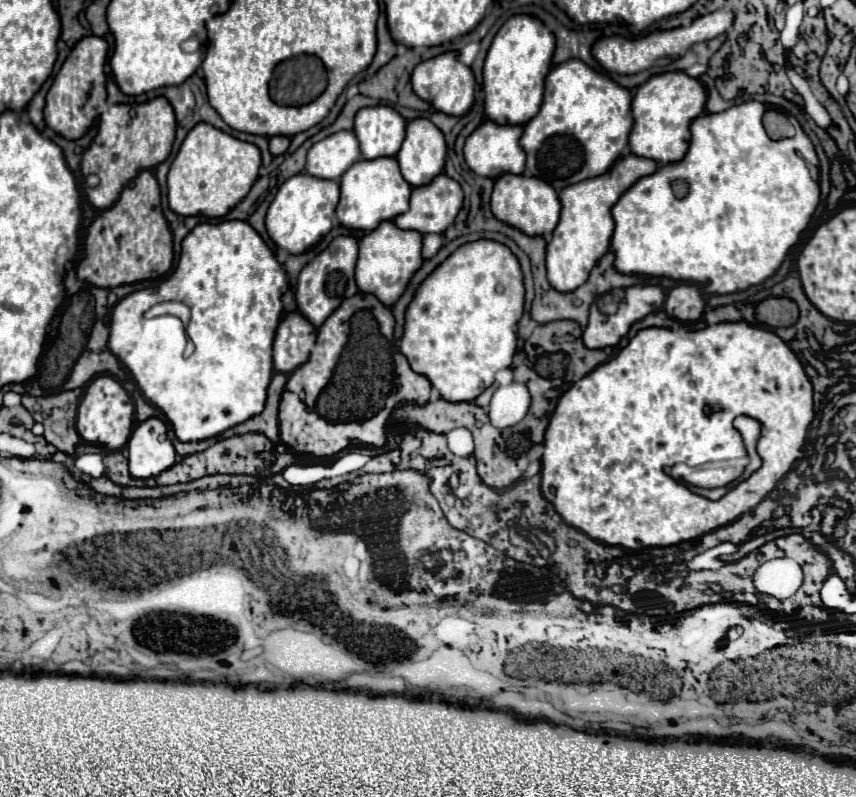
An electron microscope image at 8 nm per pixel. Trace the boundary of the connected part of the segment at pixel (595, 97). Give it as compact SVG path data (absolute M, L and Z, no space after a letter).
M569 59L555 65L545 81L545 97L539 113L525 123L521 137L521 147L527 153L527 175L545 179L557 193L573 183L579 183L589 177L603 175L621 155L627 145L629 133L633 127L631 117L631 93L629 89L617 85L607 75L591 69L581 59Z

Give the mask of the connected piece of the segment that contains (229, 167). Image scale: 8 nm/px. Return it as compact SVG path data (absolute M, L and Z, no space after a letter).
M197 123L187 133L175 161L171 163L167 187L169 207L177 215L205 215L223 217L231 211L251 189L261 167L261 151L247 141L239 141L209 123Z

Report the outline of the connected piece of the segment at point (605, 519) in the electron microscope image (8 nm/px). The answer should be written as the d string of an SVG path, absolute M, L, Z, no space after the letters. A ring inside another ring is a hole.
M733 321L733 323L717 323L709 325L705 329L693 329L688 326L678 328L647 327L641 329L625 349L611 361L603 363L601 367L593 369L589 375L579 379L561 397L561 403L557 405L549 427L545 431L545 453L543 453L543 471L541 471L541 491L547 501L553 503L555 511L565 519L565 523L577 527L585 535L589 535L595 541L601 541L605 545L621 545L627 549L639 549L639 547L665 547L679 541L689 541L693 537L699 537L703 533L709 533L717 527L723 527L737 519L741 513L755 507L767 493L775 489L775 485L785 477L785 473L793 467L795 459L801 455L801 447L807 435L807 427L813 419L813 387L809 383L809 377L805 367L796 353L789 349L789 345L777 337L773 331L751 327L745 321ZM705 405L711 405L713 413L705 415ZM733 415L749 415L761 423L761 437L757 441L757 453L763 461L763 465L751 473L747 481L741 481L731 491L727 491L719 501L709 501L705 497L699 497L691 493L683 483L675 481L671 475L665 473L665 467L671 467L675 463L687 463L687 465L701 465L707 461L721 461L721 459L741 459L745 457L745 447L741 441L741 435L733 427Z

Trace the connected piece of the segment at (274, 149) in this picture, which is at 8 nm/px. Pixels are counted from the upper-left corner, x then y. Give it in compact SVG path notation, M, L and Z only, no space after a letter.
M285 135L269 137L269 151L271 151L273 155L281 155L281 153L285 153L287 147L289 147L289 137L285 137Z

